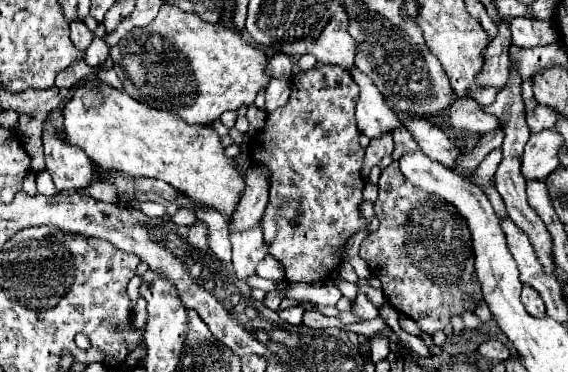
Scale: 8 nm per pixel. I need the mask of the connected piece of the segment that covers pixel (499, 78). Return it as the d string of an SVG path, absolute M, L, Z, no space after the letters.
M502 20L502 22L498 22L496 38L486 48L484 70L478 76L480 84L496 86L496 88L504 88L506 86L506 80L510 76L510 56L508 56L510 44L512 44L510 28L506 26L506 20Z

